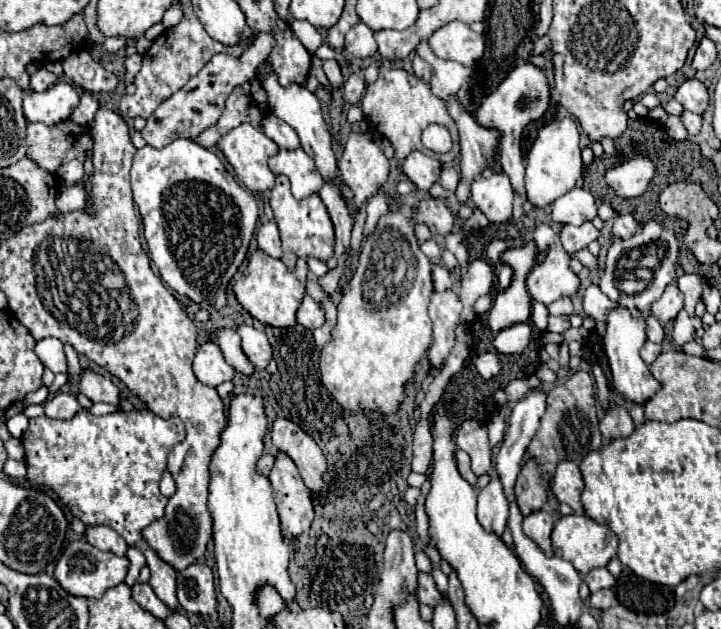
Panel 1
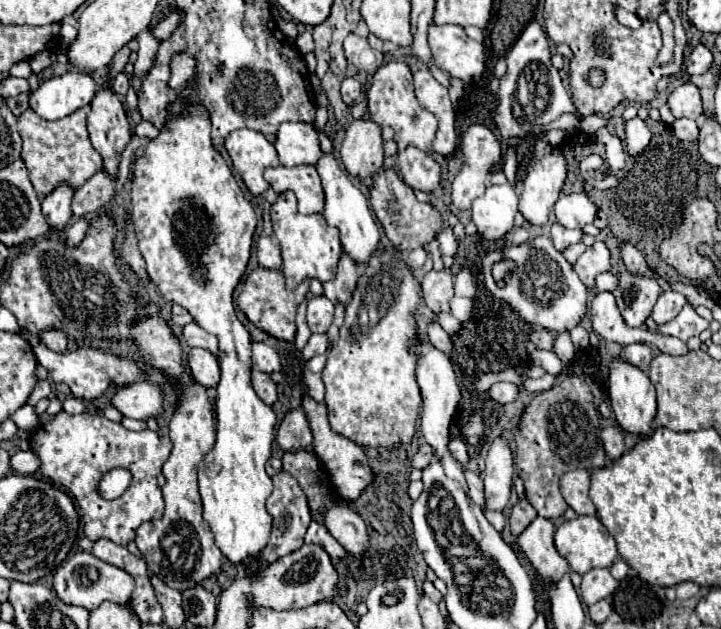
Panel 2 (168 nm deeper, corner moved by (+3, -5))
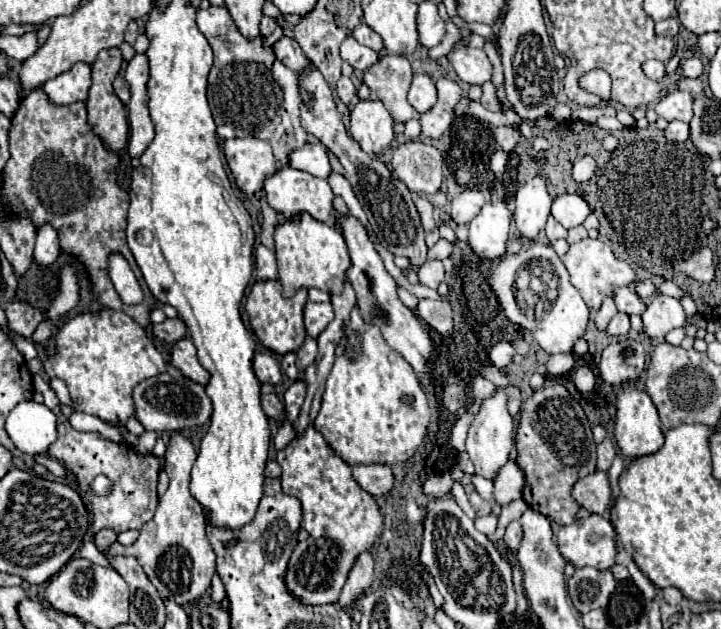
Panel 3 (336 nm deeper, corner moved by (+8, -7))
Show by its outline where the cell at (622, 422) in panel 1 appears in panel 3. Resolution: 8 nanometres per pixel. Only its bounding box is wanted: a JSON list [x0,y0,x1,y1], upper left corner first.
[596,438,616,472]

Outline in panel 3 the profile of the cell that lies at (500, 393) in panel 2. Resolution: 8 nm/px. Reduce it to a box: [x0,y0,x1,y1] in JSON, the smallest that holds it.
[470,374,496,398]

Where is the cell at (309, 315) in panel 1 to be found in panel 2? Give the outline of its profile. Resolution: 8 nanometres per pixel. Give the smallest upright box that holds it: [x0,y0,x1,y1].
[307,296,333,332]

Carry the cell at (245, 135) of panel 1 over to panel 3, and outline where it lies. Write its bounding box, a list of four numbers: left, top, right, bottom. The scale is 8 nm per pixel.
[224,136,278,196]

